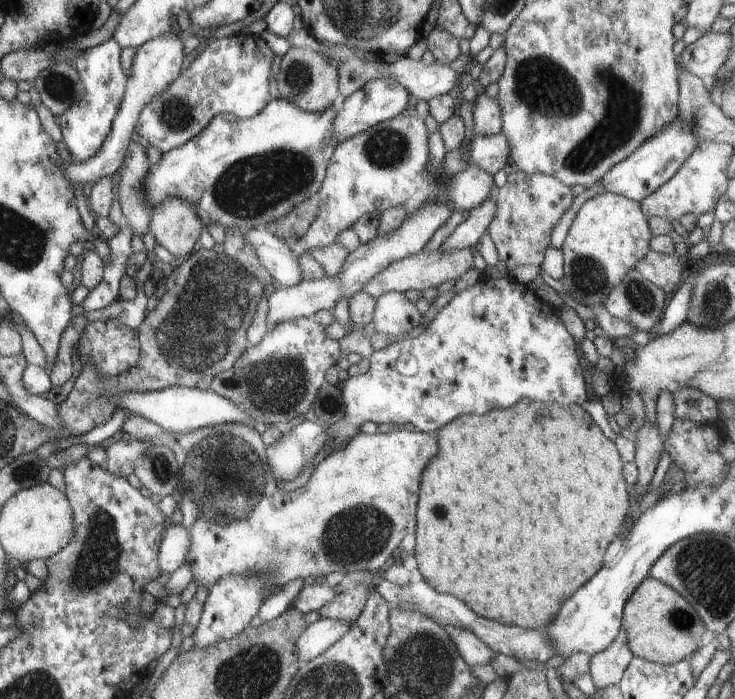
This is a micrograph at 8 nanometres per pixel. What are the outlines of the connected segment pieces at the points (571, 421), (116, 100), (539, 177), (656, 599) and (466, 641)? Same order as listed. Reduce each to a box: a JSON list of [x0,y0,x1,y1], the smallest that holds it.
[[415,399,628,629],[56,37,128,162],[487,169,574,268],[623,576,707,665],[446,626,497,667]]

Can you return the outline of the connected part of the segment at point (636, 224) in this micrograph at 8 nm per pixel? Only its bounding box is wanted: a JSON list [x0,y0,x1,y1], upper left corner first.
[563,192,649,310]

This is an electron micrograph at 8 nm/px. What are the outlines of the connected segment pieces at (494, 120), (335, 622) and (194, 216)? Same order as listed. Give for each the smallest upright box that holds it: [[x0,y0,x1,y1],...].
[[474,94,503,135],[296,617,350,663],[149,199,202,257]]

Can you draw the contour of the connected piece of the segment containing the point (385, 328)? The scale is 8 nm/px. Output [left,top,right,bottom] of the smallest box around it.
[372,291,422,336]

